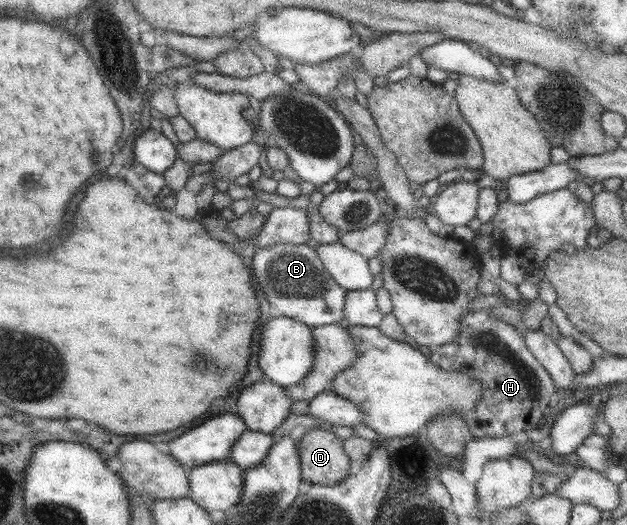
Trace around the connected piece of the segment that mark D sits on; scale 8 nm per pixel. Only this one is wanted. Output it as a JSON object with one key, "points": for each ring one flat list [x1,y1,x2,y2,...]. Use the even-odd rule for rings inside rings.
{"points":[[315,427,296,437,300,477,309,483,330,485,347,476,349,458,343,453,343,443,330,430]]}

